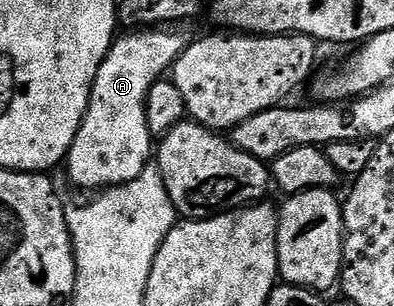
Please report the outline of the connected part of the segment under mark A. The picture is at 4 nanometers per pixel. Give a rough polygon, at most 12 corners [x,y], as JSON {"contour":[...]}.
{"contour":[[130,30],[96,74],[64,161],[78,188],[132,182],[152,160],[148,90],[188,43]]}

